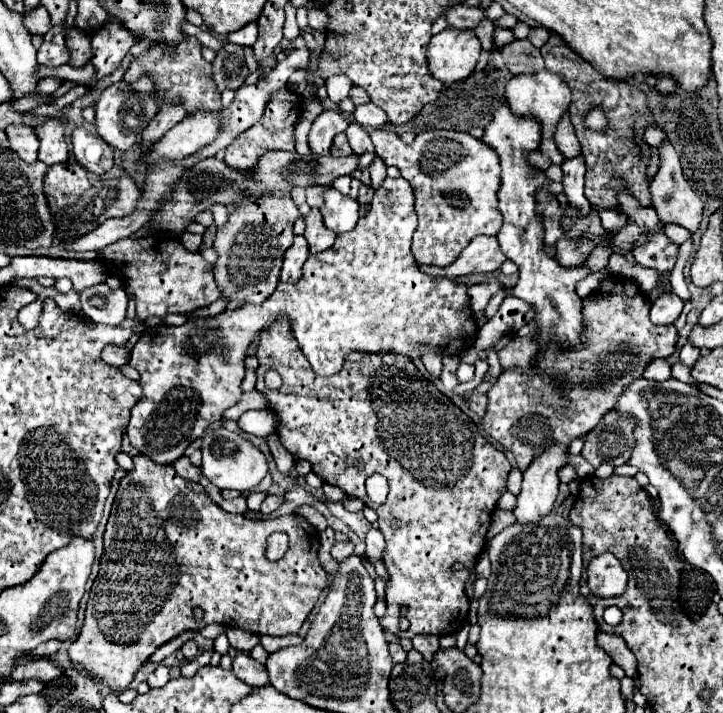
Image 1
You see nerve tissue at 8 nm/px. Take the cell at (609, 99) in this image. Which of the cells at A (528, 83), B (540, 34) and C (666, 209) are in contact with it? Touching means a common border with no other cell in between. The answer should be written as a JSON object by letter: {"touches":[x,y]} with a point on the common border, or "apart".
{"A":{"touches":[565,82]},"B":{"touches":[544,42]},"C":{"touches":[648,193]}}

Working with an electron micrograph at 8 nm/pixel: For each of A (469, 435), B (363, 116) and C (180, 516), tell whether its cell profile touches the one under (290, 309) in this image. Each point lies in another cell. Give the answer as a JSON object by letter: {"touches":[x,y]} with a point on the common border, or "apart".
{"A":{"touches":[346,358]},"B":"apart","C":{"touches":[154,460]}}

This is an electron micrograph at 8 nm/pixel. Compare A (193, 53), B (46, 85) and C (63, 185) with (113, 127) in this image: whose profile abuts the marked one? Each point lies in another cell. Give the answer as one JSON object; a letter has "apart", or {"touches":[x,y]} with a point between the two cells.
{"A":{"touches":[153,82]},"B":"apart","C":"apart"}

